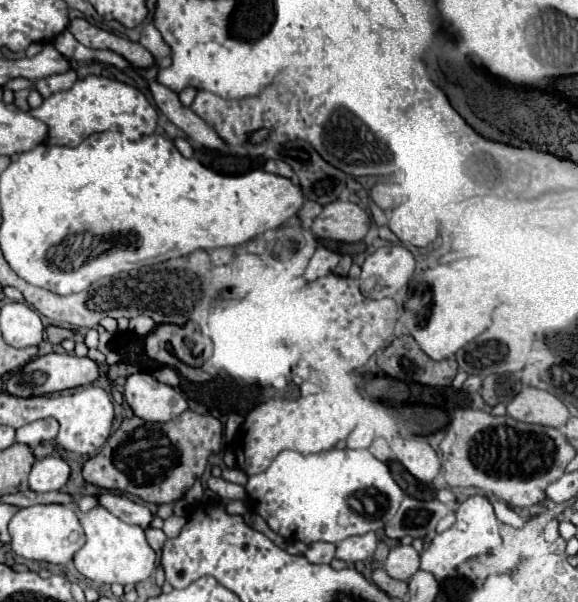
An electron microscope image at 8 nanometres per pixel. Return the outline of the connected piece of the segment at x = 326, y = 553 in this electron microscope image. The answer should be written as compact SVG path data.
M318 541L318 543L308 545L304 555L306 555L306 559L310 563L330 563L334 559L334 553L336 553L336 545L334 543Z

